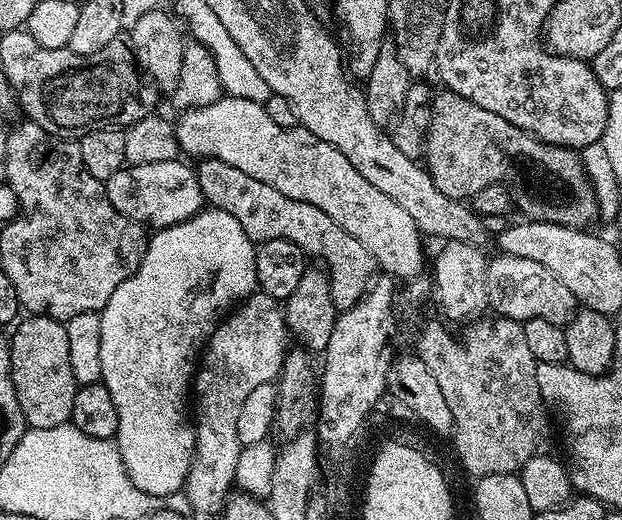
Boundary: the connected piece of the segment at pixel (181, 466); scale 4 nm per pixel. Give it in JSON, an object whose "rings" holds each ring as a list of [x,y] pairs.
{"rings":[[[202,209],[200,214],[179,224],[158,229],[149,239],[141,266],[111,292],[111,300],[99,311],[103,328],[101,381],[111,392],[119,412],[115,439],[119,456],[123,456],[127,476],[131,476],[135,488],[147,492],[154,500],[168,499],[185,485],[197,439],[191,421],[191,375],[222,315],[258,289],[256,255],[257,246],[239,228],[235,216],[222,210]]]}

